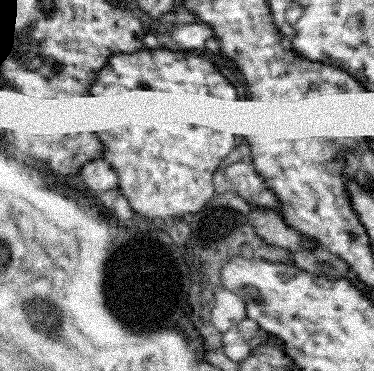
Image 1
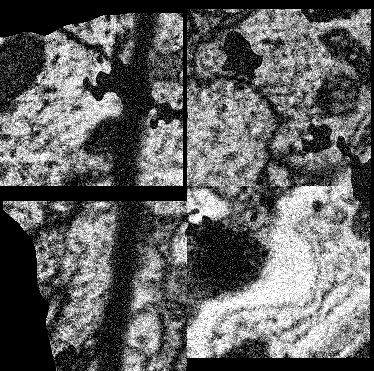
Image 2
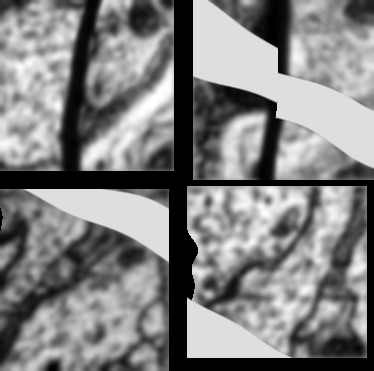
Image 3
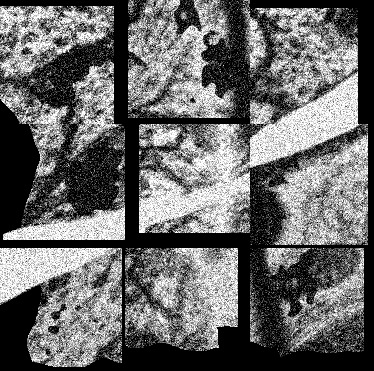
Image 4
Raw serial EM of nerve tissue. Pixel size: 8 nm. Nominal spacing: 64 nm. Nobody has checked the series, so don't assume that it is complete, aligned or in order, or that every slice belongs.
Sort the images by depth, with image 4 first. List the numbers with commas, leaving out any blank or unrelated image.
4, 1, 3, 2

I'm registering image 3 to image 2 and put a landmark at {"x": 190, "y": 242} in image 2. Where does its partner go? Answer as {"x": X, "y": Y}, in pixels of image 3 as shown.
{"x": 254, "y": 24}

